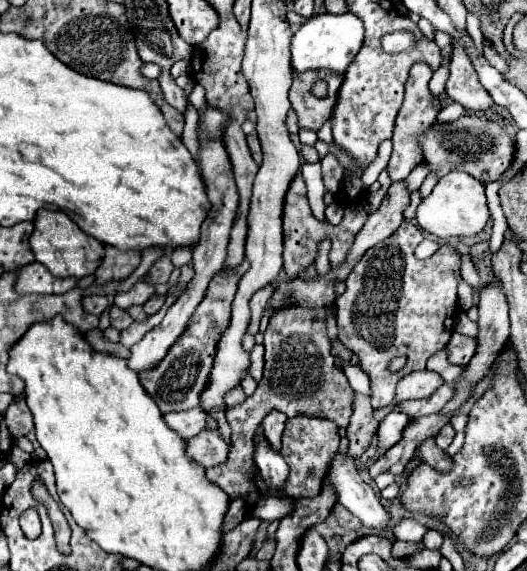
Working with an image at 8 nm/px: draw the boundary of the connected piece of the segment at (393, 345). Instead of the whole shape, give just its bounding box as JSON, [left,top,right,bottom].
[336,221,460,407]

